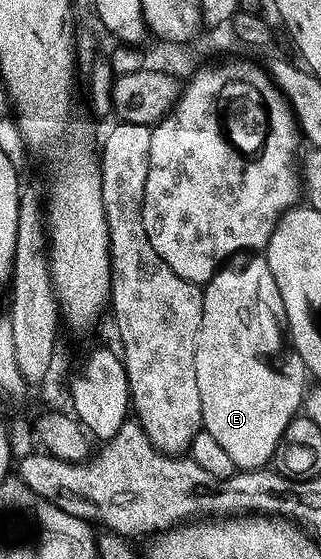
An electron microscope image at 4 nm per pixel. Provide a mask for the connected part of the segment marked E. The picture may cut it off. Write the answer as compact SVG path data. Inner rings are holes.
M253 253L248 256L246 263L234 262L215 272L204 284L201 296L203 297L203 321L199 325L199 333L195 341L195 382L199 385L199 401L201 402L201 421L203 429L219 441L219 445L230 455L234 468L237 471L259 471L266 466L269 458L278 454L281 446L281 438L287 429L287 425L302 410L303 387L297 384L297 379L287 372L281 371L281 346L286 346L287 339L283 334L283 323L279 318L278 308L281 306L279 297L279 285L275 285L275 276L271 273L271 265L260 254Z

